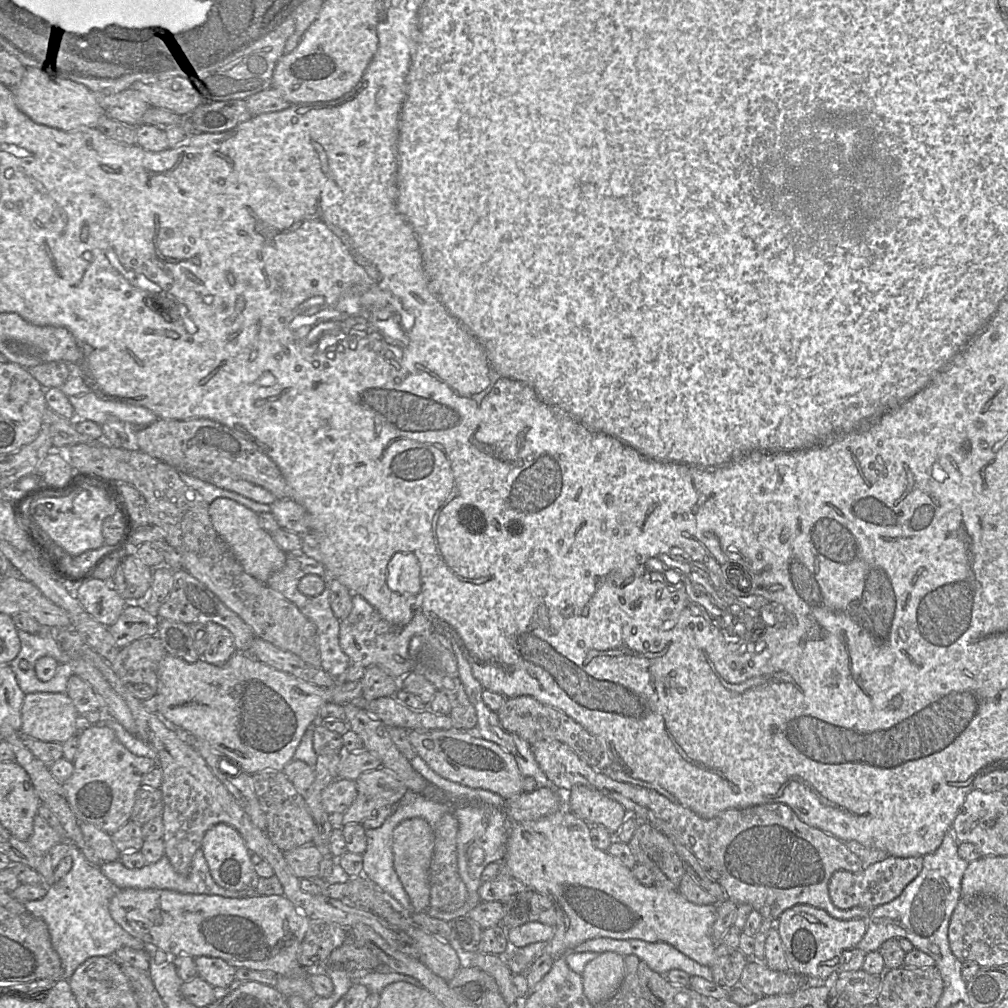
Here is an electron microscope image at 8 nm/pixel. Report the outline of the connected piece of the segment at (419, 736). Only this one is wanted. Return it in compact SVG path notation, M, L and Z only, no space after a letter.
M456 728L428 731L408 730L415 752L441 777L461 785L489 790L504 799L523 791L522 774L514 756L498 744L486 740L475 731Z

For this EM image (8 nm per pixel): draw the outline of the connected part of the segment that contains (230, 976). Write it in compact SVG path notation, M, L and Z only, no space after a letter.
M195 958L197 975L218 992L229 991L236 984L236 969L221 958Z

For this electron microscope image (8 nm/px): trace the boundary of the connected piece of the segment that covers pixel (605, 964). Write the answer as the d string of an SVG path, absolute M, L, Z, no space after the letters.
M608 951L599 953L581 974L589 1002L595 1006L610 999L619 989L624 974L624 956Z

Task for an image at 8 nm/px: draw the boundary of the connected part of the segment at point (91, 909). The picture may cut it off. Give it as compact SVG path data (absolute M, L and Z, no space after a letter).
M72 843L69 855L73 861L72 868L62 879L47 885L44 897L35 901L20 901L29 913L47 924L53 948L61 959L62 979L66 980L91 957L113 957L122 947L146 950L146 944L127 933L110 914L109 903L118 890L114 884Z

